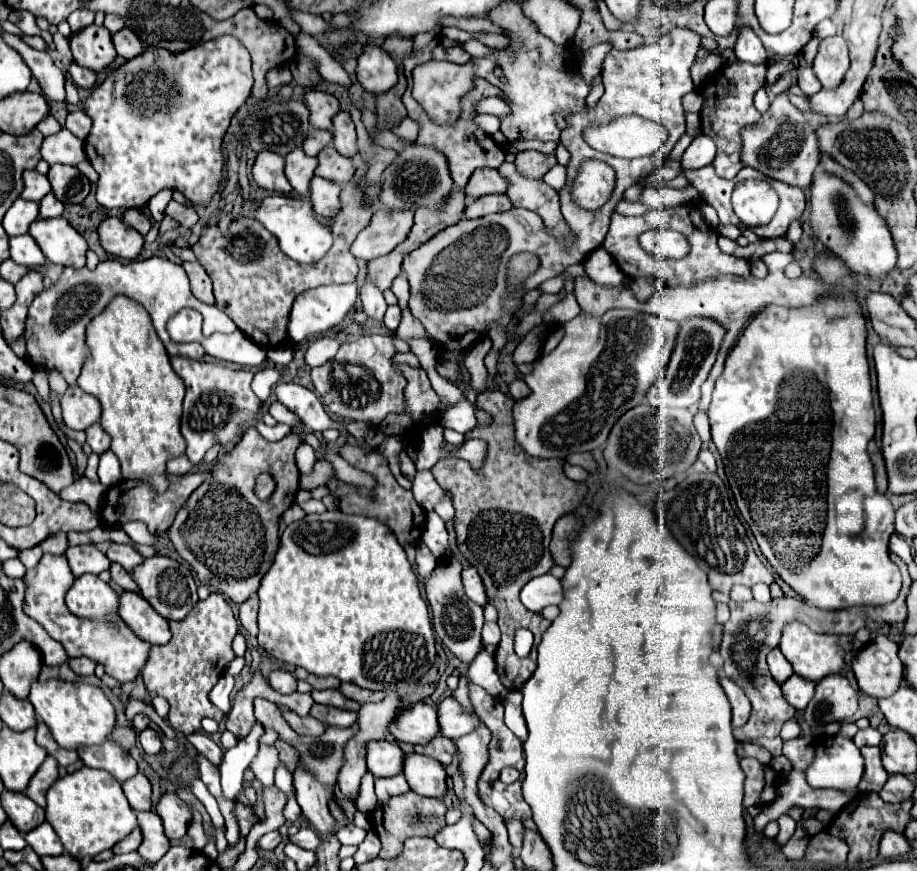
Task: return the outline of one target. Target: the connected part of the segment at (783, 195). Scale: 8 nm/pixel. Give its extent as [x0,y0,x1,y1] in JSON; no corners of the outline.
[753,181,805,239]

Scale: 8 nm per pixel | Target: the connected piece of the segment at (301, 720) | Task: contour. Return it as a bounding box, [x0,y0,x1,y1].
[283,709,325,737]

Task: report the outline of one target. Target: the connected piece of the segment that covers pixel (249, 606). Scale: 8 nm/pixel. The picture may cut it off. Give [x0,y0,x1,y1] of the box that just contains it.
[239,595,259,637]

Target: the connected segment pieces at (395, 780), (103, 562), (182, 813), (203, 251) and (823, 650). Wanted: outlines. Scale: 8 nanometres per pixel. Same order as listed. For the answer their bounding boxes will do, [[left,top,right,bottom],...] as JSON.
[[375,775,409,801],[65,545,111,577],[157,793,193,841],[193,161,375,347],[779,623,853,681]]

